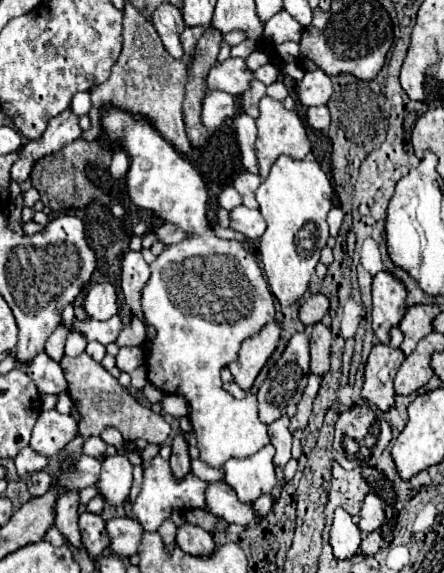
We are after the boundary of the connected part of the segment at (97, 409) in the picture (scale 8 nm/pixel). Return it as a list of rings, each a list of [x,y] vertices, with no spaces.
[[[80,354],[76,358],[64,356],[62,372],[68,382],[68,394],[74,400],[78,412],[80,412],[80,436],[100,436],[104,428],[118,428],[124,440],[138,440],[146,438],[150,444],[164,444],[170,434],[170,424],[162,418],[162,414],[152,412],[150,408],[142,406],[136,398],[132,398],[118,380],[104,370],[102,364],[94,362],[88,354]]]

